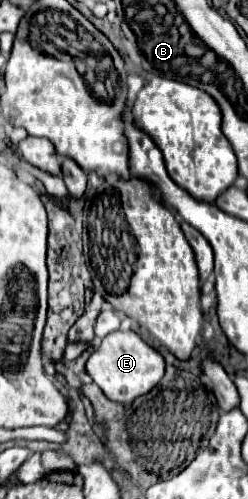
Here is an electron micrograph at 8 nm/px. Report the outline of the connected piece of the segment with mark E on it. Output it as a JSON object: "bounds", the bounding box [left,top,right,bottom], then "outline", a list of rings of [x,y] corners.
{"bounds":[85,331,165,405],"outline":[[[113,331],[91,353],[85,371],[99,385],[107,399],[121,405],[131,405],[135,397],[149,393],[161,381],[165,375],[165,359],[135,331]]]}

